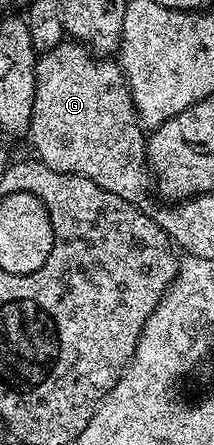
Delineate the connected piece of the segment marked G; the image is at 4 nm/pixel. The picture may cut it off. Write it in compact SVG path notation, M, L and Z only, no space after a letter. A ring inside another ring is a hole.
M64 40L52 52L41 55L36 68L36 92L28 138L34 141L37 157L48 168L61 174L79 174L120 196L134 202L142 190L144 178L144 127L134 111L126 77L117 61L95 56L77 40Z

